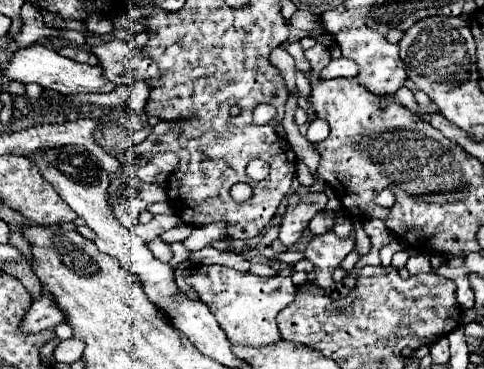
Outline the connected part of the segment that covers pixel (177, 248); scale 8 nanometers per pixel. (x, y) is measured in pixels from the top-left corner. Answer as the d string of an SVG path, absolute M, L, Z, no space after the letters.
M174 242L174 244L170 244L170 248L172 248L172 252L174 252L174 258L172 258L172 266L174 268L178 268L180 266L180 260L186 260L188 258L188 254L190 254L190 250L184 246L184 242Z

